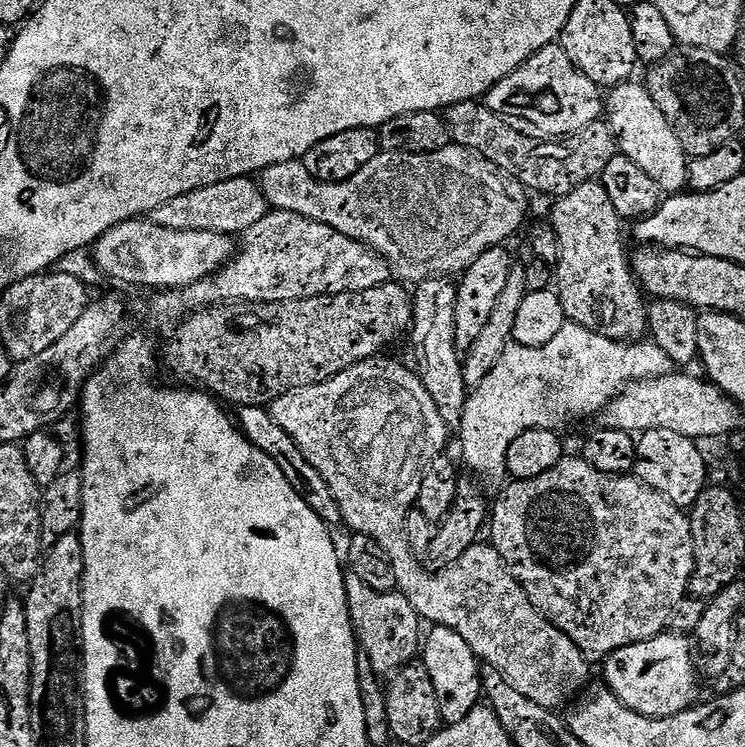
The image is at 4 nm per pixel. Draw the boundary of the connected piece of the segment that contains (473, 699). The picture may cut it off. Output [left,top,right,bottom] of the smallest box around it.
[422,626,482,725]

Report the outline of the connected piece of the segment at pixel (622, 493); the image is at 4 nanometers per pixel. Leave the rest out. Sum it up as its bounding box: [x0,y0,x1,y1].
[490,454,696,658]

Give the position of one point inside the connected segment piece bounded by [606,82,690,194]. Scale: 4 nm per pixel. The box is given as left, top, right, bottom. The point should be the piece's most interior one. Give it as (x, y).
(642, 133)

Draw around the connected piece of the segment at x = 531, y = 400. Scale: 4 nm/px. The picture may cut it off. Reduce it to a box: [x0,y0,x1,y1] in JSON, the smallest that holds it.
[458,322,673,485]

